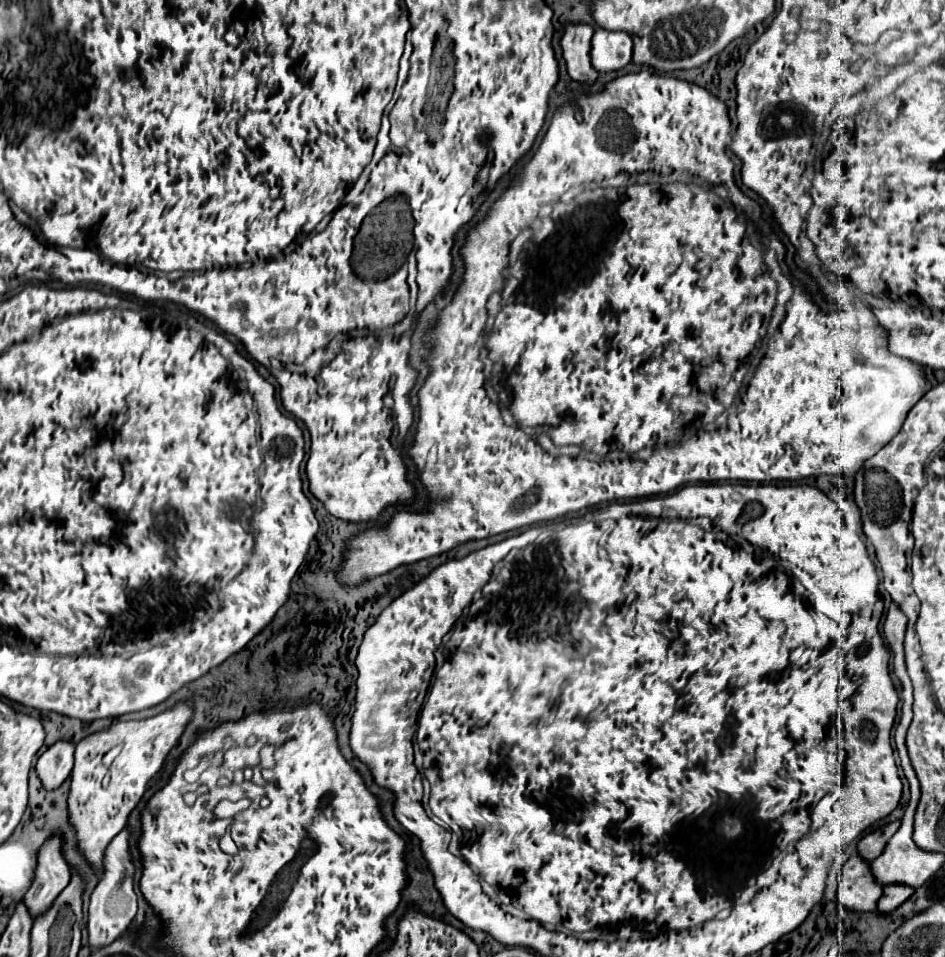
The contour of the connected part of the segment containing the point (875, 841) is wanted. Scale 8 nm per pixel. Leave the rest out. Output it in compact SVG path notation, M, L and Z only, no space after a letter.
M893 820L893 822L885 824L885 826L873 830L871 834L865 834L859 840L859 854L869 862L875 860L883 852L885 844L889 842L889 838L897 832L897 828L899 828L899 820Z

